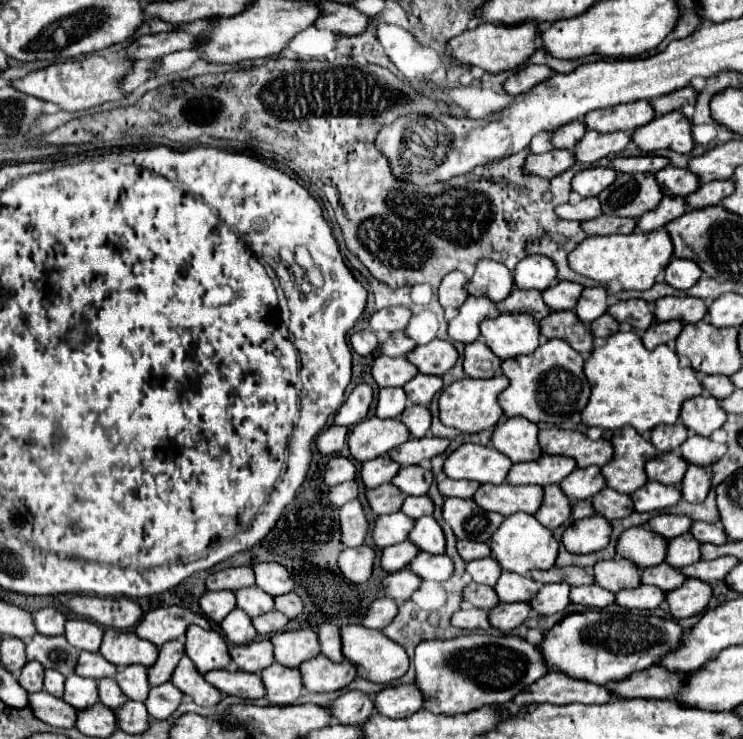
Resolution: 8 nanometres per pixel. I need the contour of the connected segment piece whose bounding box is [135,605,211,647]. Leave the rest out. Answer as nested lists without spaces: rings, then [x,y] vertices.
[[[159,607],[149,611],[137,625],[135,633],[141,639],[151,641],[153,645],[161,647],[163,643],[171,639],[181,639],[189,625],[199,625],[203,629],[209,629],[209,621],[203,615],[197,615],[183,607]]]

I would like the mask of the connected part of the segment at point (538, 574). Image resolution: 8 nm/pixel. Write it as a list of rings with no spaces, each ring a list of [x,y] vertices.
[[[553,567],[547,571],[531,571],[531,577],[539,583],[569,583],[569,585],[591,585],[593,575],[583,567]]]

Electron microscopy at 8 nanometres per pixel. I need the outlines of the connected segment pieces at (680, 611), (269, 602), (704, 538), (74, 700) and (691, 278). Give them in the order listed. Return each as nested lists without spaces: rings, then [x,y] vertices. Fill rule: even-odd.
[[[687,579],[679,589],[667,593],[667,603],[673,617],[681,619],[681,617],[693,617],[703,613],[711,597],[713,597],[713,589],[709,583]]]
[[[257,585],[239,589],[239,591],[235,591],[235,595],[237,595],[237,607],[243,609],[249,617],[257,617],[257,615],[269,613],[273,609],[273,597]]]
[[[697,521],[691,527],[693,537],[697,537],[699,543],[715,543],[715,545],[723,545],[727,541],[725,529],[721,529],[721,525],[715,523],[705,523],[705,521]]]
[[[69,675],[65,681],[65,695],[63,701],[73,705],[75,709],[87,709],[89,705],[99,703],[97,701],[97,681],[79,677],[79,675]]]
[[[673,259],[667,269],[665,269],[665,281],[681,291],[691,289],[701,277],[701,269],[697,269],[697,265],[693,265],[693,261],[685,261],[685,259]]]

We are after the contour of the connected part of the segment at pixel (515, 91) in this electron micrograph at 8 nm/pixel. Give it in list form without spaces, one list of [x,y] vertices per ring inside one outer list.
[[[525,65],[517,69],[507,81],[505,81],[505,91],[509,95],[521,95],[533,89],[533,85],[539,85],[541,81],[547,81],[555,71],[547,65]]]

